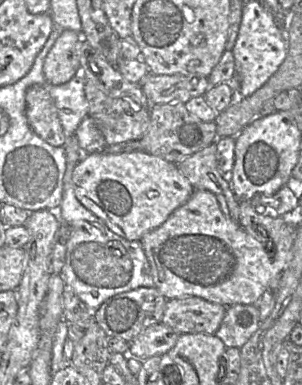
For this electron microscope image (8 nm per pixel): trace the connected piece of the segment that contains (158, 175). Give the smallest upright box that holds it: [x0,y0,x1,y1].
[72,150,196,241]

